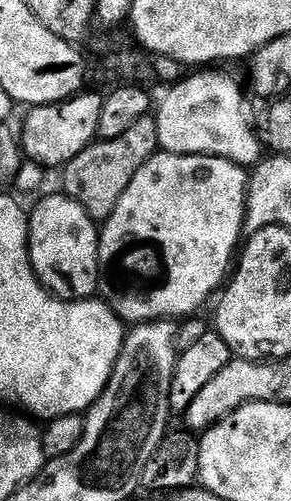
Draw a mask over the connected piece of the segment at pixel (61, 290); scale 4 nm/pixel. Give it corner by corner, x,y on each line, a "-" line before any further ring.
64,192
49,193
34,203
28,210
29,218
29,258
35,275
42,285
57,297
66,299
89,299
98,292
99,270
97,268
97,234
99,225
89,216
75,199
66,197

